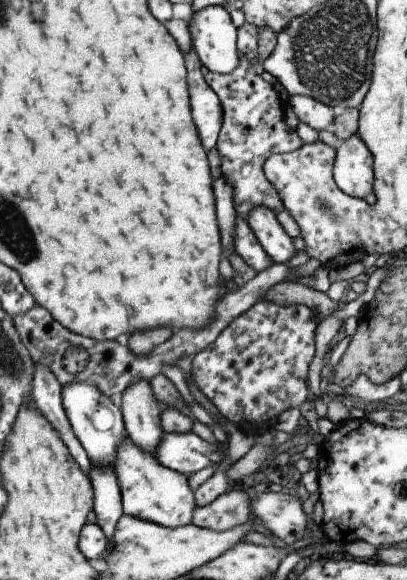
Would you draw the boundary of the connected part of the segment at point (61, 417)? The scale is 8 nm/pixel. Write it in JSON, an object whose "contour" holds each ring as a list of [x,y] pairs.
{"contour":[[[34,362],[31,400],[53,425],[80,469],[90,478],[90,458],[75,436],[62,405],[62,384],[48,366]]]}

